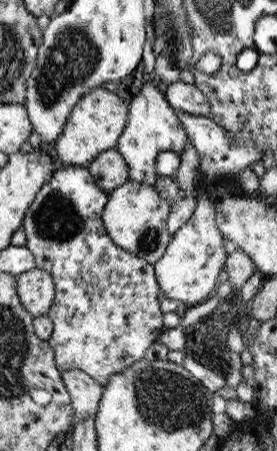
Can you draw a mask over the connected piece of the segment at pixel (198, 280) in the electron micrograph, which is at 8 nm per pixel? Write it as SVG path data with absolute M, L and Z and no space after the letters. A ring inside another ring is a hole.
M200 196L196 202L195 213L183 228L179 228L173 234L172 244L169 244L168 252L156 264L156 278L160 287L164 289L163 294L167 298L177 300L183 308L194 306L205 302L205 298L213 292L213 286L218 286L219 272L223 270L223 264L228 264L227 250L223 246L223 236L215 226L215 204L206 196Z

